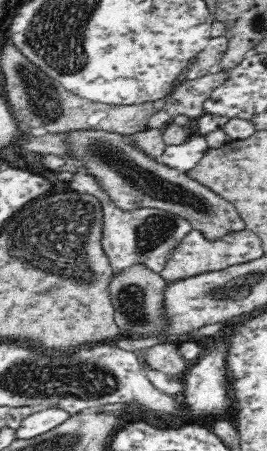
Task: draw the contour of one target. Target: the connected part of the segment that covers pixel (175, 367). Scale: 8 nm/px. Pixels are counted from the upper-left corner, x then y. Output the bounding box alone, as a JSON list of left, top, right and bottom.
[144,343,190,376]

